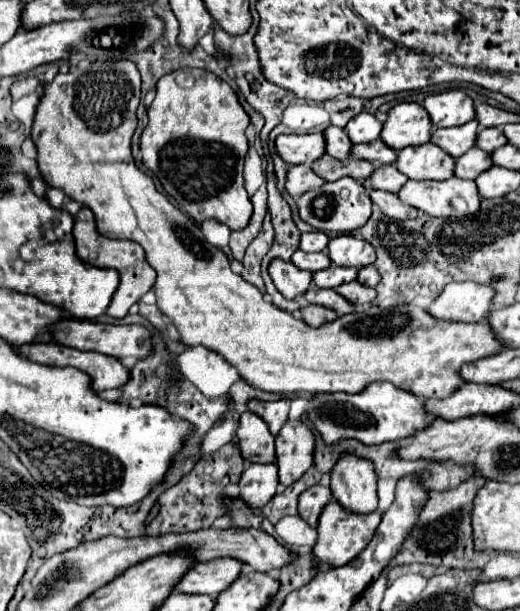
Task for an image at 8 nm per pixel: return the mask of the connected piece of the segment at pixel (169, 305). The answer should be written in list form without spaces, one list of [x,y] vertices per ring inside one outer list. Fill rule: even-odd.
[[[118,59],[98,63],[94,69],[82,73],[76,67],[68,73],[58,73],[54,81],[46,85],[30,135],[38,151],[38,169],[50,187],[64,189],[68,197],[92,209],[100,235],[108,239],[130,239],[144,247],[148,263],[158,273],[154,285],[158,307],[172,319],[182,345],[202,345],[216,351],[238,369],[248,385],[262,391],[304,391],[312,395],[336,391],[358,393],[374,381],[390,381],[396,387],[426,399],[444,399],[446,395],[452,395],[464,383],[460,377],[460,367],[464,363],[496,355],[504,349],[488,323],[446,323],[430,317],[426,309],[416,305],[384,311],[374,305],[362,313],[342,315],[324,327],[310,327],[302,319],[294,319],[288,311],[266,303],[254,285],[232,273],[228,257],[206,243],[200,225],[170,205],[170,201],[156,191],[154,181],[136,167],[130,153],[130,139],[136,129],[136,109],[140,103],[140,73],[136,65],[128,59]]]

